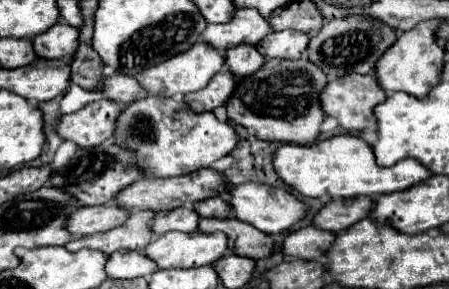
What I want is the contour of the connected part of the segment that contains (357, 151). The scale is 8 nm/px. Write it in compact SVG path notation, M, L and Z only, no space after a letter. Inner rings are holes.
M342 134L332 136L328 140L320 140L308 146L296 146L296 144L282 144L278 148L278 154L274 156L274 168L280 174L280 178L294 186L300 194L322 198L324 194L333 198L352 198L360 194L376 196L376 194L390 194L408 190L432 176L432 172L418 164L416 160L400 160L396 166L378 166L374 158L374 150L370 144L366 144L358 136Z

